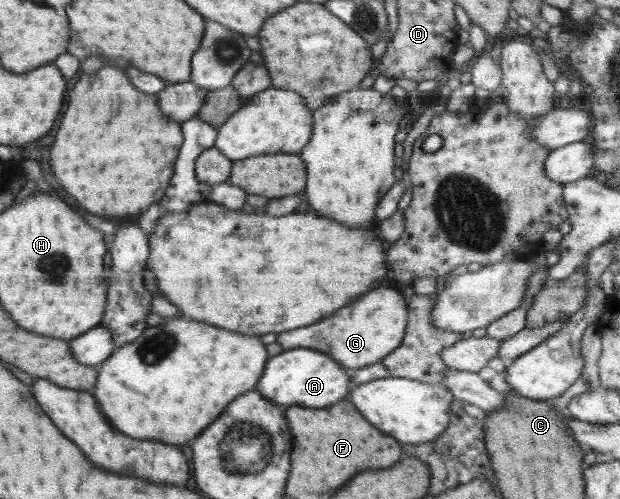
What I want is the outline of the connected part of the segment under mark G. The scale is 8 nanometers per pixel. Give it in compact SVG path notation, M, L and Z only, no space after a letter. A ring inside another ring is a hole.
M379 287L363 297L359 297L351 307L343 307L335 315L311 325L299 327L295 331L281 333L277 343L285 349L304 347L329 353L341 366L347 367L351 372L359 368L380 362L394 349L401 345L407 327L408 305L401 299L399 291L389 287Z

